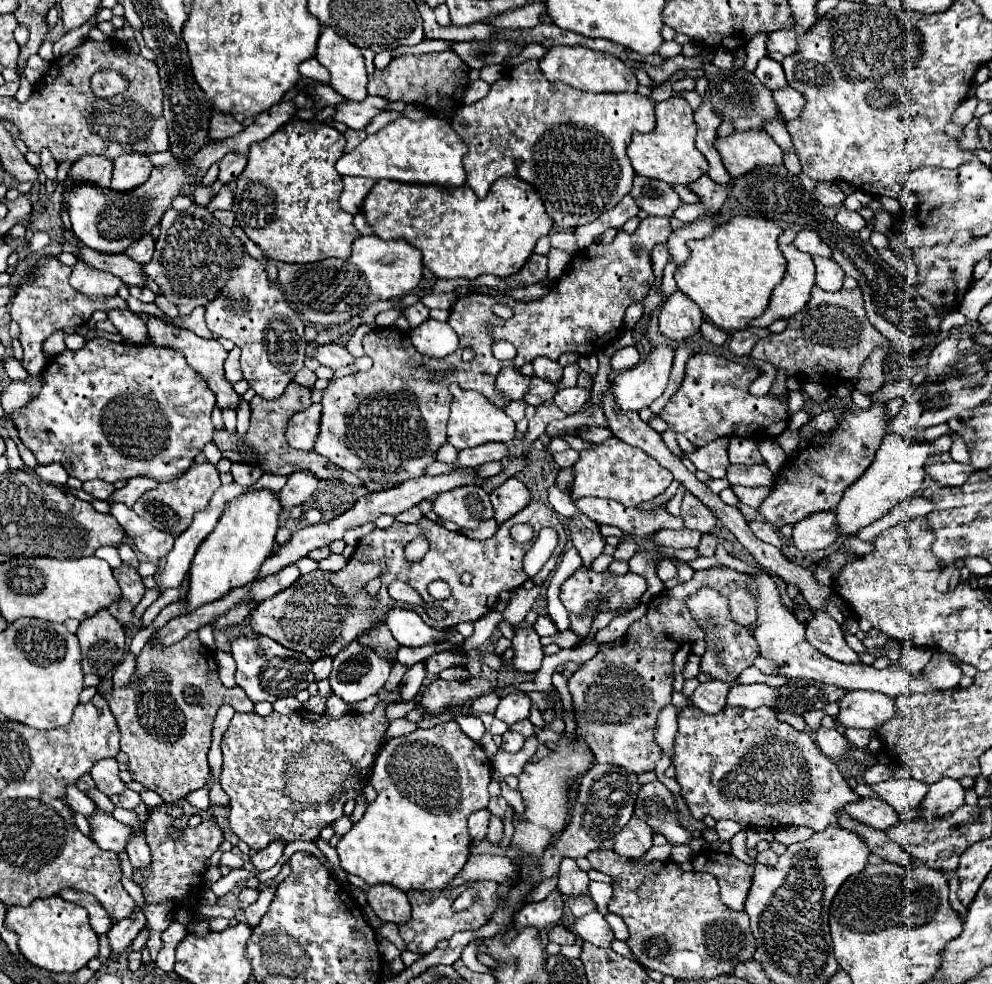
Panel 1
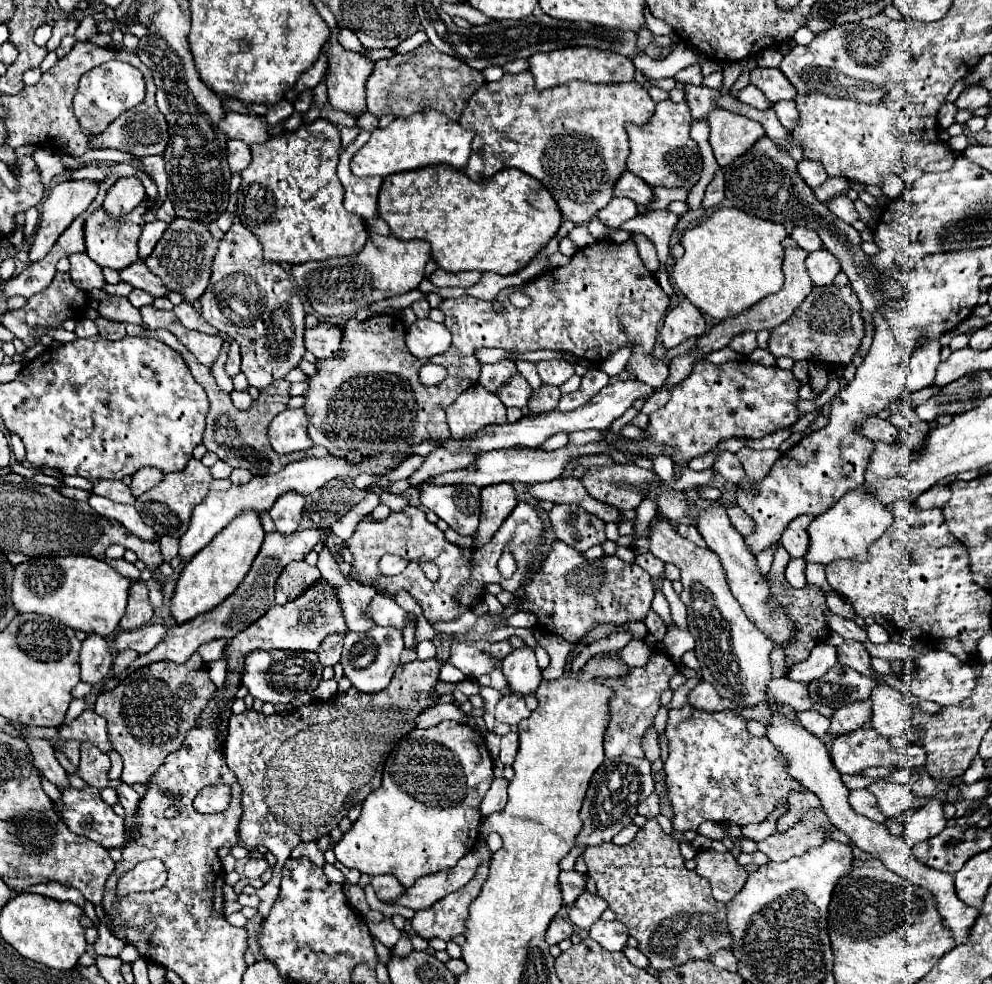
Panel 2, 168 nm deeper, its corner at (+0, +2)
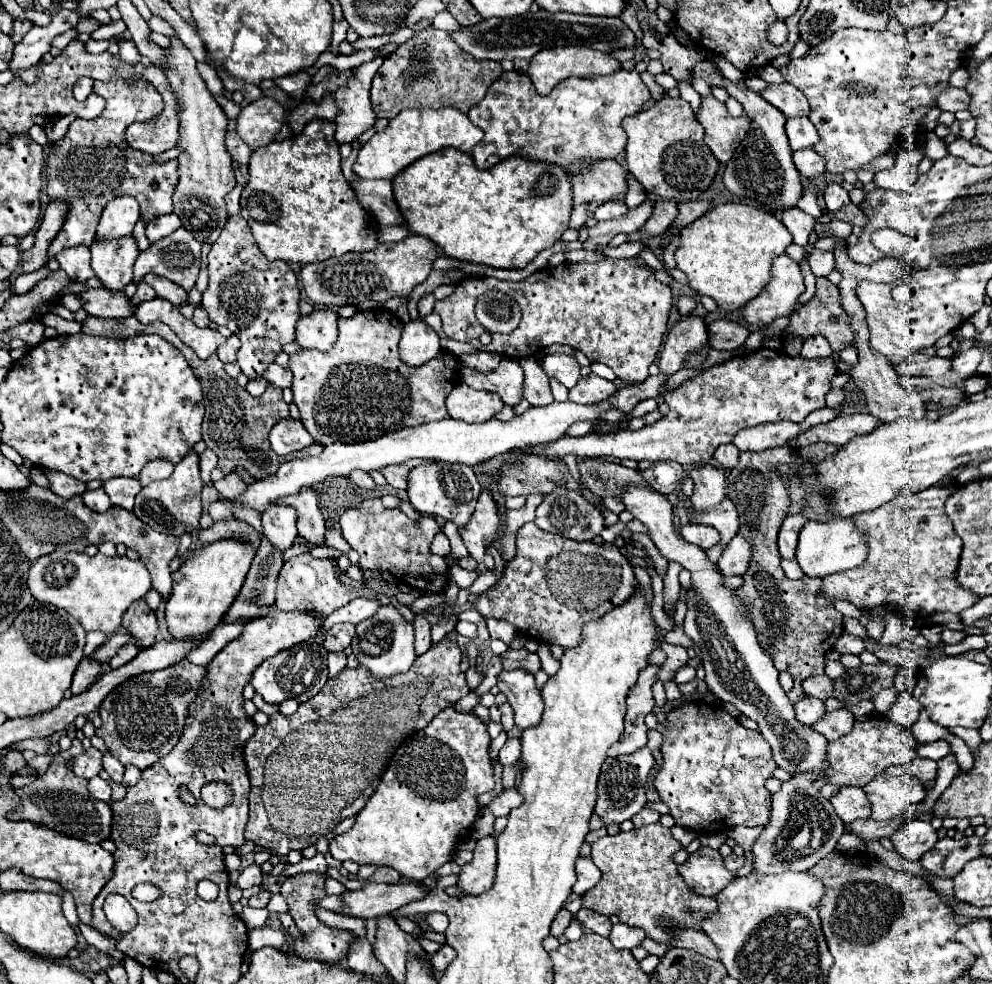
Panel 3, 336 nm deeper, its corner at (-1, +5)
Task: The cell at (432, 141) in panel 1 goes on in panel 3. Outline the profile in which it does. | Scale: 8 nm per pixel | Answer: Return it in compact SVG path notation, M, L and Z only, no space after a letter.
M422 108L422 110L404 110L396 118L390 120L390 124L376 132L358 152L358 160L354 164L354 174L358 178L386 178L392 180L398 172L402 172L412 162L438 152L442 148L456 148L466 154L472 152L472 148L484 138L482 130L474 126L468 116L456 108Z

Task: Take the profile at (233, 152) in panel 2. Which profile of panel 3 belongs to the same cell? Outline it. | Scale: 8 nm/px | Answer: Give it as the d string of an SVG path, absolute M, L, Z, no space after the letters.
M228 120L228 134L226 134L226 150L232 156L232 160L236 160L238 164L248 164L252 150L248 148L248 144L244 144L244 140L240 140L240 136L236 134L236 124L234 120Z

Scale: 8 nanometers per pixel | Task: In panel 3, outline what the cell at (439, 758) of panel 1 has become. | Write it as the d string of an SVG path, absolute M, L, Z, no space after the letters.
M452 706L444 708L426 728L418 730L414 736L408 736L398 746L388 770L380 780L380 786L358 812L356 824L348 832L330 840L330 854L340 862L352 860L356 864L390 866L400 876L416 882L432 876L436 868L452 860L456 842L470 838L472 824L480 814L478 796L494 788L488 748L490 736L486 724L480 718L474 714L460 714L452 710Z

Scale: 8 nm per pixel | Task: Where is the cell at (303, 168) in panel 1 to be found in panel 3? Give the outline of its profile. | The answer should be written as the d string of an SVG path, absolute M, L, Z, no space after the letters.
M312 120L298 136L254 150L240 214L244 214L256 244L268 260L308 264L346 252L368 252L378 246L378 224L358 204L340 170L342 158L334 132L334 122Z

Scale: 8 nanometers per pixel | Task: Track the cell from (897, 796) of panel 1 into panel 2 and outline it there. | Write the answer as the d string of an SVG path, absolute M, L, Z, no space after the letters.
M879 779L879 781L871 783L867 789L877 797L879 811L885 817L895 817L901 811L907 811L909 805L915 801L911 787L901 785L901 783L891 783L891 781Z

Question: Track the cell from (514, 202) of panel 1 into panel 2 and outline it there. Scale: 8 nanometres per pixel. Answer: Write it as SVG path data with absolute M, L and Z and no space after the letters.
M431 165L427 169L415 169L411 173L395 173L395 175L385 177L383 185L381 185L381 193L379 193L379 217L389 223L391 233L395 237L399 237L399 239L423 239L423 241L431 243L433 261L449 273L477 269L477 271L493 271L493 273L499 273L499 275L513 275L513 273L521 271L549 243L549 239L555 237L555 233L557 233L557 229L561 227L561 221L563 221L557 201L551 197L549 189L545 189L541 185L541 181L535 181L535 177L529 177L527 173L523 173L519 169L501 169L499 173L489 177L485 183L475 183L461 169L451 169L451 165Z

